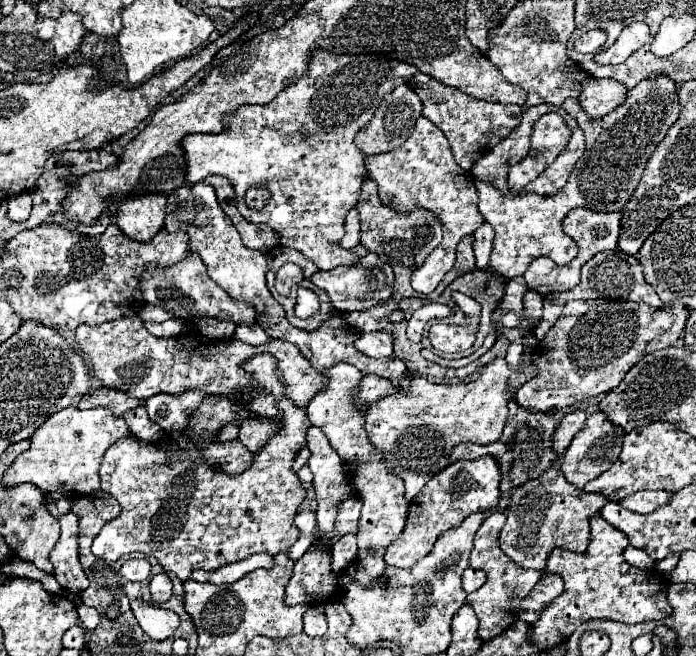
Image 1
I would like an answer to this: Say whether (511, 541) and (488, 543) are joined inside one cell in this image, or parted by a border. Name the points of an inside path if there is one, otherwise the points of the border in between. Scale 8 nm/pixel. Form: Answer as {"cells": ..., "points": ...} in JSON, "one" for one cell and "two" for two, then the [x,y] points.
{"cells":"two","points":[[504,511],[506,513],[506,523],[503,523],[499,537],[502,552],[522,568],[543,571]]}

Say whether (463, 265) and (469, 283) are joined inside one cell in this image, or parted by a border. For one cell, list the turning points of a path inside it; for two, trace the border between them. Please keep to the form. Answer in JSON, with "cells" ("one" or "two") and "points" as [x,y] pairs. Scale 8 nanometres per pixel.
{"cells":"two","points":[[441,296],[445,292],[445,289],[454,280],[456,280],[456,278],[459,278],[460,276],[467,274],[468,272],[473,272],[476,269]]}

